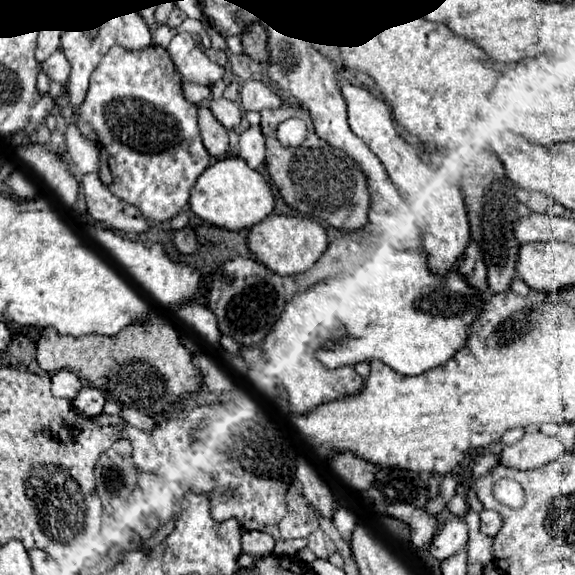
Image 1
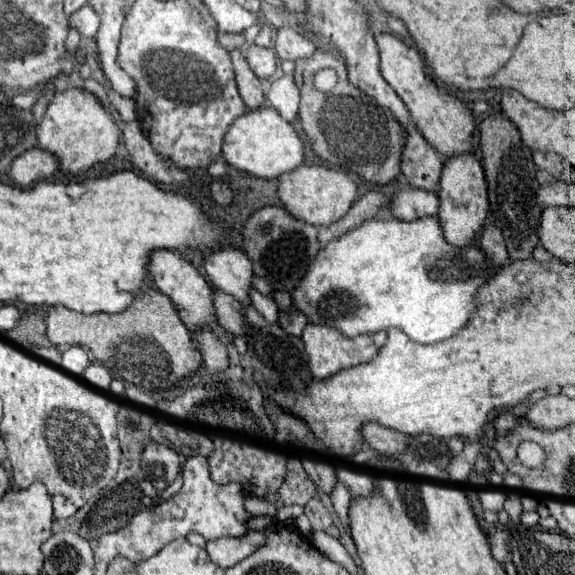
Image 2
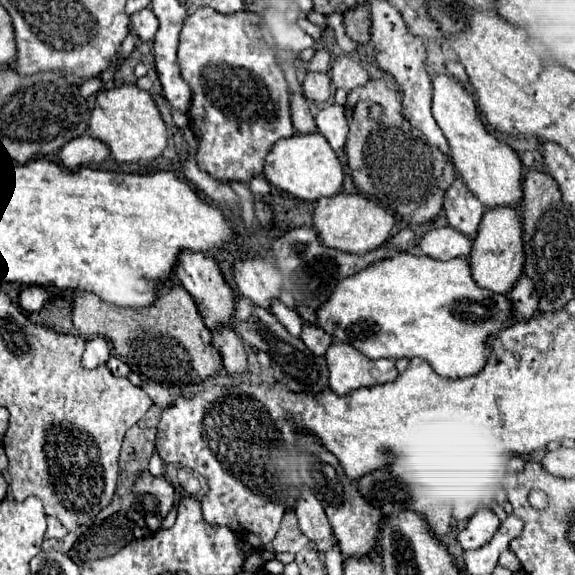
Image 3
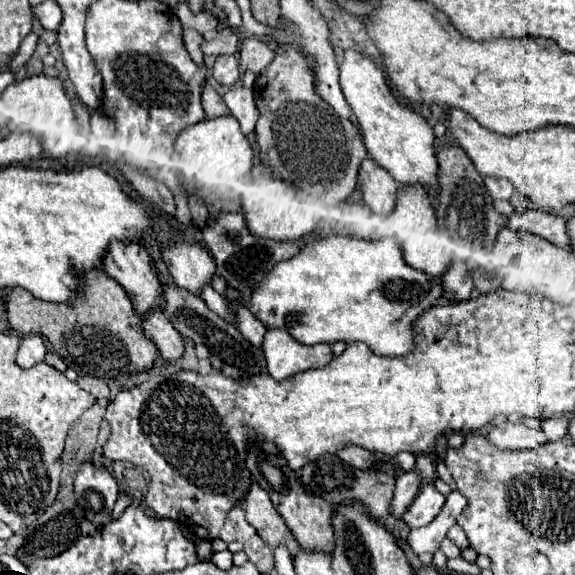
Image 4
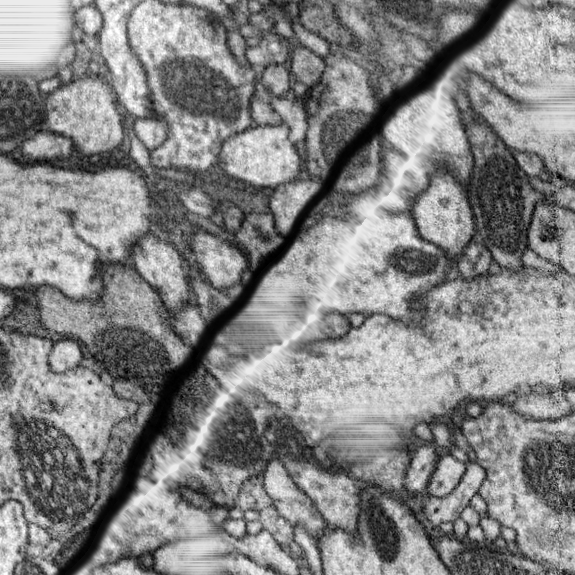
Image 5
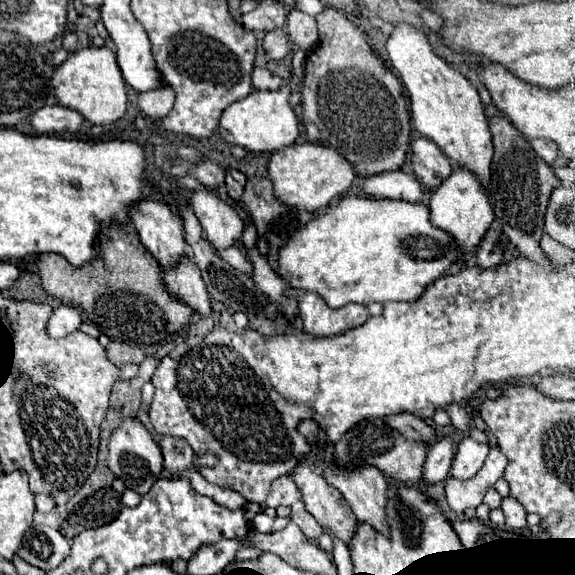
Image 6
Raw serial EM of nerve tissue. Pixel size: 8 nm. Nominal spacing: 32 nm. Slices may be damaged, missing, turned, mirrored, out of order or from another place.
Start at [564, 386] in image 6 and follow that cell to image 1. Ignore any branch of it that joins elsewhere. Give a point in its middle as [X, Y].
[533, 451]

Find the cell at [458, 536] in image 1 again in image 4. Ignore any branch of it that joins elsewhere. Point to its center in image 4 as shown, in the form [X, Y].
[427, 506]

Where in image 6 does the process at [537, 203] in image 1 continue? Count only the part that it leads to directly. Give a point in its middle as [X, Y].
[548, 151]

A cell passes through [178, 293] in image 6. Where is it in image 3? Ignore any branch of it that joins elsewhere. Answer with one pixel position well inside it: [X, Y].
[234, 357]

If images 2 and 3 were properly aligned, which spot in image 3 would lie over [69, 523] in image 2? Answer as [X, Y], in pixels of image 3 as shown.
[60, 544]

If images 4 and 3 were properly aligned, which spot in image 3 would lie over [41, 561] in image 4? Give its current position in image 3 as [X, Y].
[92, 561]

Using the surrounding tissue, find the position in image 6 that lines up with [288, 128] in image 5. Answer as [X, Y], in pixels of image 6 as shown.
[287, 91]

